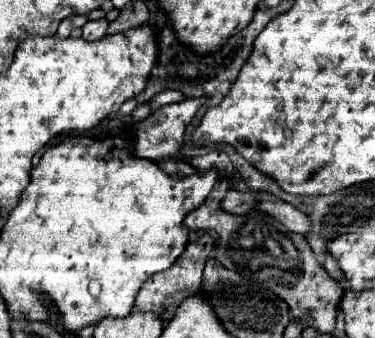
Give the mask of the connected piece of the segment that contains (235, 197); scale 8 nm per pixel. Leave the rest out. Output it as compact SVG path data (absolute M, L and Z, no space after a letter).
M229 189L221 201L221 207L227 213L247 213L255 207L255 193L239 193L235 189Z

